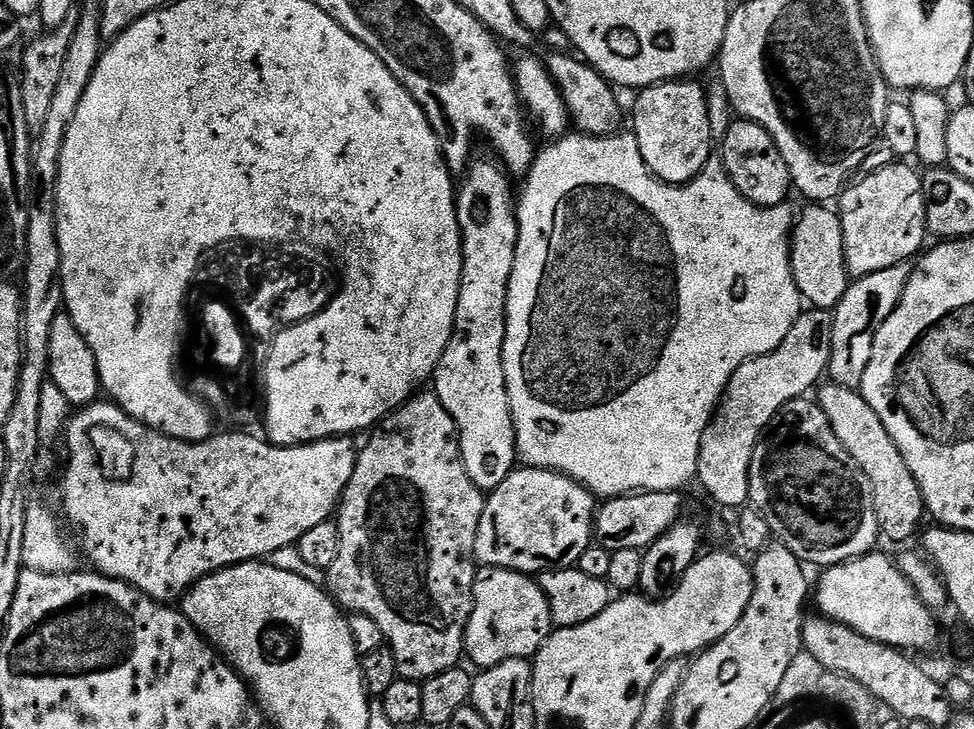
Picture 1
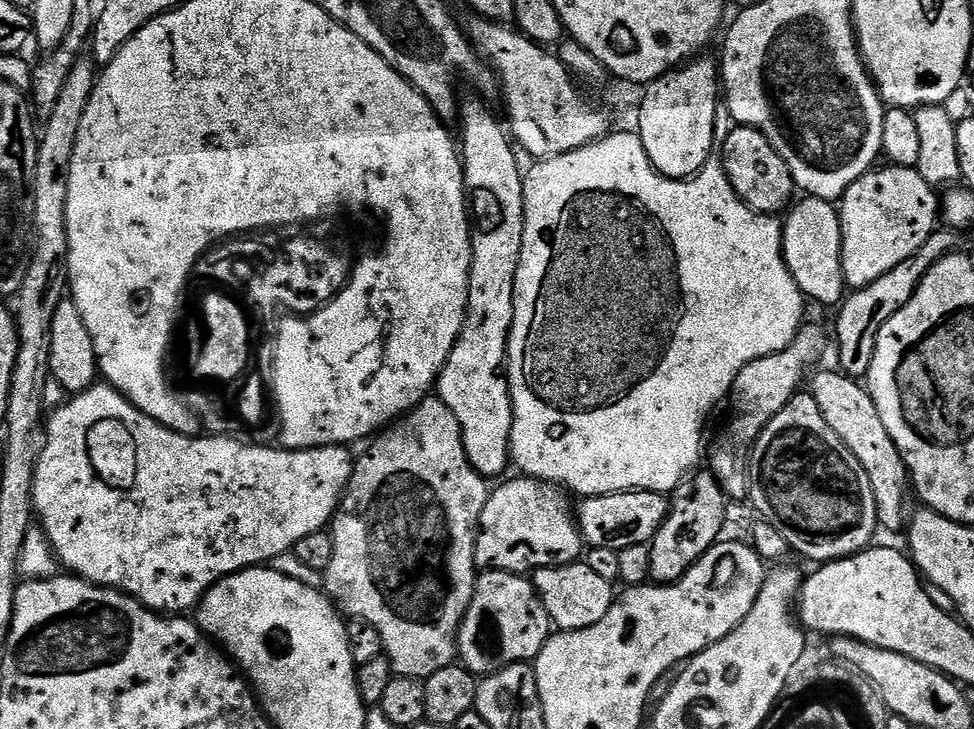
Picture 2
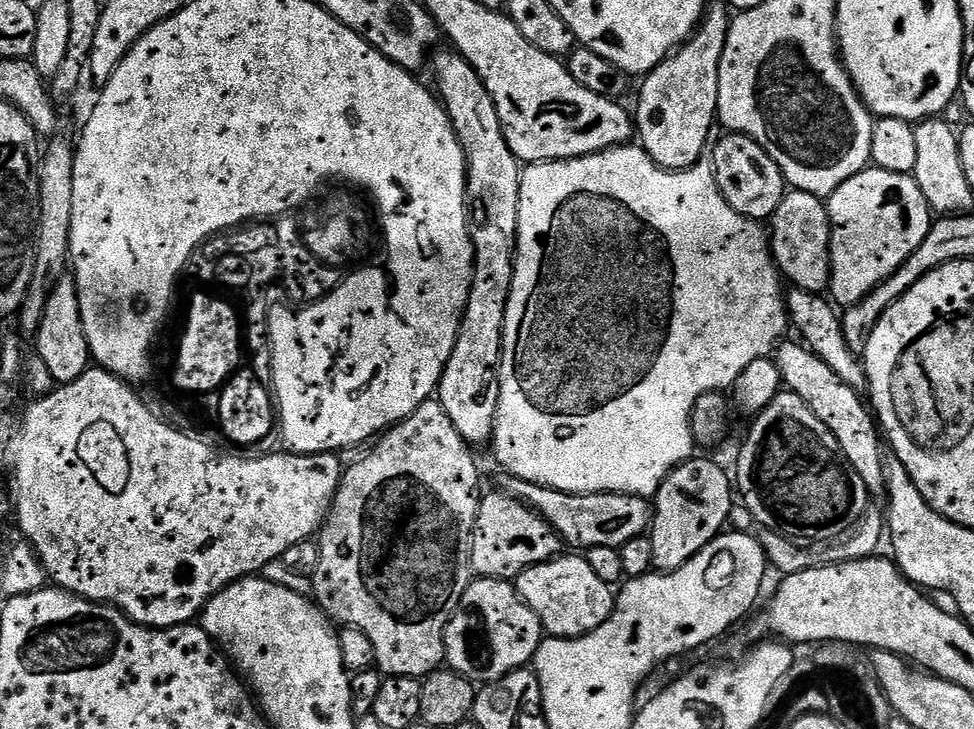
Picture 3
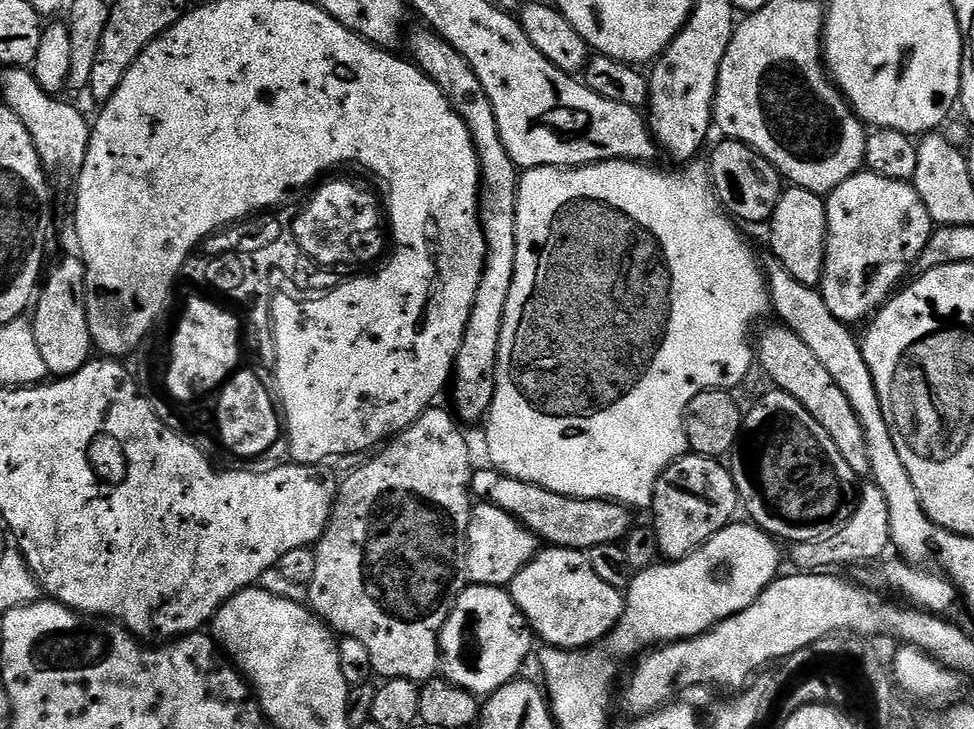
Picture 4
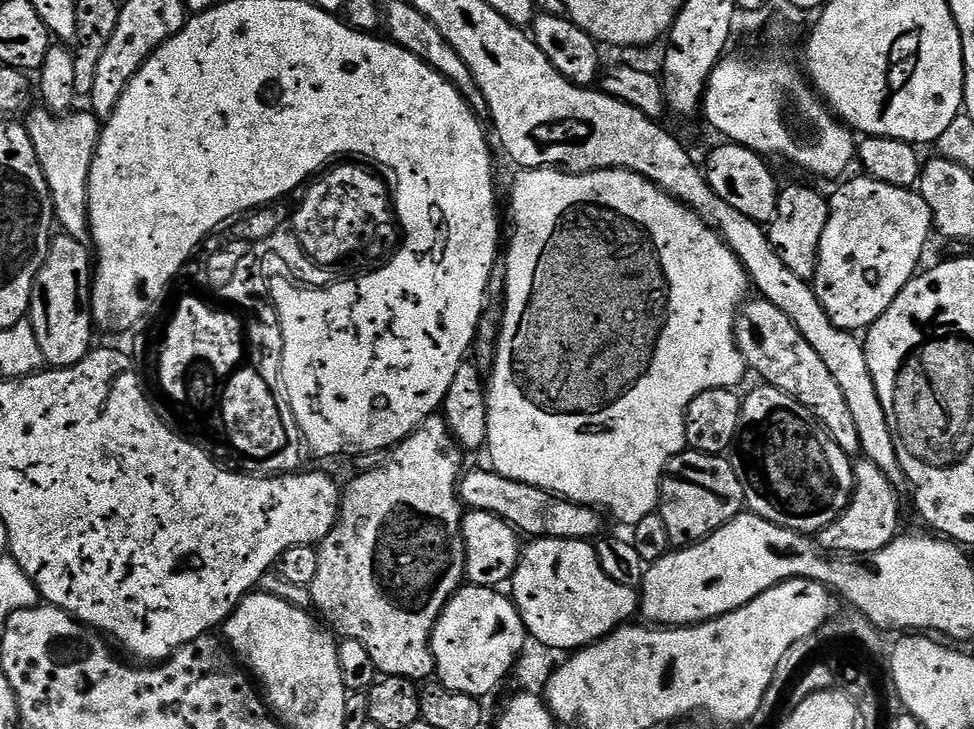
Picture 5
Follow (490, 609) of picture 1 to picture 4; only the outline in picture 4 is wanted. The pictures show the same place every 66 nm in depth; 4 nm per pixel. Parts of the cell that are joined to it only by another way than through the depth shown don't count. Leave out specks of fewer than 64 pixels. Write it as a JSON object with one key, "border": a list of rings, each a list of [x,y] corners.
{"border":[[[472,584],[464,589],[458,598],[450,618],[440,631],[440,655],[442,657],[443,675],[467,692],[473,692],[478,698],[487,698],[506,686],[511,680],[517,679],[532,652],[534,633],[522,610],[512,600],[511,591],[503,587],[495,588],[489,584]]]}

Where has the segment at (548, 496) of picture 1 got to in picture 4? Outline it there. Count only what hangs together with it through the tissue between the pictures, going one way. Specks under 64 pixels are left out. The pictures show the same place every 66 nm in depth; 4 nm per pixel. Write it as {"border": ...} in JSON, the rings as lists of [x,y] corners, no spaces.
{"border":[[[483,502],[473,507],[468,531],[468,579],[472,584],[489,584],[495,588],[511,585],[537,551],[535,533],[525,524],[519,524],[506,510]]]}

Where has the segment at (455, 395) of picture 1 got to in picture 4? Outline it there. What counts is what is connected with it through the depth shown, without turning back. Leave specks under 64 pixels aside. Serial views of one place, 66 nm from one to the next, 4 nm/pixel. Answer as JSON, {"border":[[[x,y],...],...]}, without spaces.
{"border":[[[427,26],[409,33],[411,59],[448,96],[454,111],[466,122],[480,160],[480,224],[486,238],[486,262],[482,278],[478,282],[478,294],[470,310],[466,334],[462,338],[460,353],[456,355],[454,388],[456,384],[456,408],[454,412],[461,421],[480,420],[487,417],[496,396],[498,365],[502,360],[500,335],[504,329],[504,311],[510,294],[510,286],[516,273],[516,199],[520,189],[521,173],[510,158],[500,137],[498,122],[494,118],[494,106],[486,86],[478,82],[478,74],[466,62],[466,58],[450,42]]]}

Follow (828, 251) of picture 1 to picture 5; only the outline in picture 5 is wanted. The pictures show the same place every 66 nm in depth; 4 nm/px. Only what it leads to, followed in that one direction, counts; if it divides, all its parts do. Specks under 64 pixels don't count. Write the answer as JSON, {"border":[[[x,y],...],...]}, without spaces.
{"border":[[[796,184],[785,192],[783,189],[777,195],[776,213],[772,223],[766,228],[768,241],[774,246],[778,258],[782,258],[782,262],[786,262],[786,267],[794,274],[798,274],[798,278],[809,282],[816,279],[820,243],[828,221],[828,206],[829,201],[822,193]]]}

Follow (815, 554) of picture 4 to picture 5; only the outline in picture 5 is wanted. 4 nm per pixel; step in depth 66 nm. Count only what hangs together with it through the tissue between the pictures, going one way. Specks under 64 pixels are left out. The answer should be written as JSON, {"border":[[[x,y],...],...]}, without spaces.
{"border":[[[867,458],[855,461],[856,487],[848,508],[828,528],[818,534],[818,547],[825,554],[843,554],[845,556],[861,556],[877,552],[895,540],[900,528],[900,500],[898,490],[878,466]]]}

